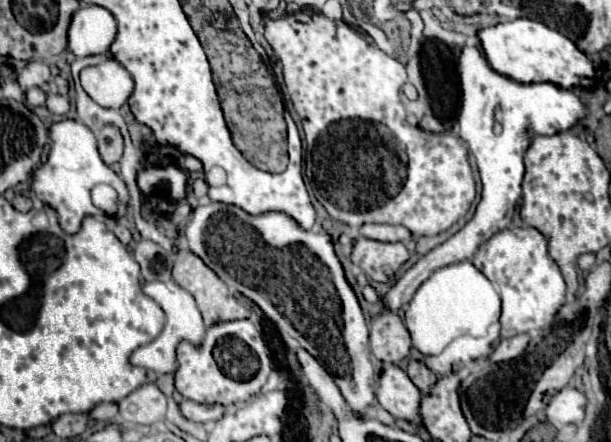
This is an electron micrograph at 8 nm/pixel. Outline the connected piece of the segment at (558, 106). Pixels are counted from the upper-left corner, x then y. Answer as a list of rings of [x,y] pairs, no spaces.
[[[464,47],[458,59],[458,73],[462,85],[462,111],[458,117],[460,137],[468,143],[472,155],[476,157],[478,173],[482,179],[482,197],[474,217],[446,243],[420,257],[418,263],[414,263],[388,291],[386,307],[392,311],[398,311],[402,305],[406,305],[416,289],[436,269],[460,261],[470,261],[484,241],[512,223],[516,207],[522,199],[522,177],[526,171],[524,153],[532,137],[570,131],[586,117],[586,105],[572,89],[562,89],[554,83],[520,85],[496,73],[480,53],[480,47]]]

